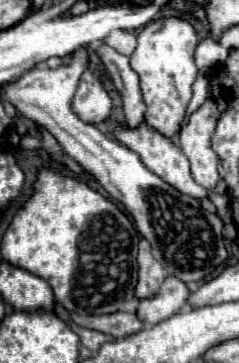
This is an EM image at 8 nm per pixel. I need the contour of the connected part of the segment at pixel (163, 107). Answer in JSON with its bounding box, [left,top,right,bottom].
[130,16,198,136]

